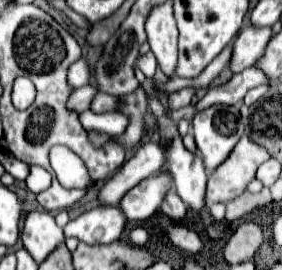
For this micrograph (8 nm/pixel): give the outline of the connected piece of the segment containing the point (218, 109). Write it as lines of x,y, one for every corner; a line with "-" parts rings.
211,105
193,117
195,143
209,171
219,167
237,145
241,137
237,123
239,109
233,105

